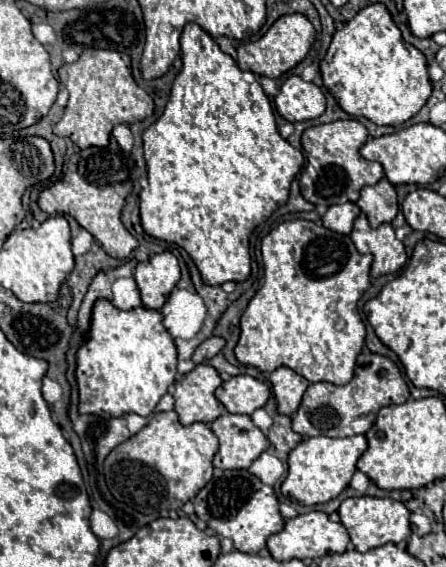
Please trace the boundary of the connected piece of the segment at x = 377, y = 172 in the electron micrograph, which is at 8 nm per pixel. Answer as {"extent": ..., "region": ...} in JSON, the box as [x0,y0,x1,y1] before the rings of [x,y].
{"extent":[299,120,385,204],"region":[[[337,120],[321,126],[307,128],[303,132],[301,144],[307,152],[307,164],[301,172],[299,186],[305,200],[311,204],[341,204],[341,202],[357,202],[363,186],[377,184],[385,174],[379,162],[369,162],[361,158],[359,148],[367,142],[367,128],[359,120]]]}

